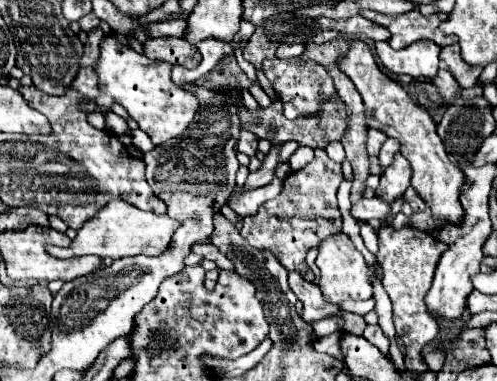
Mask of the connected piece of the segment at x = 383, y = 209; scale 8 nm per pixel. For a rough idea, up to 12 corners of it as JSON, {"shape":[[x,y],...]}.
{"shape":[[361,198],[351,206],[355,220],[385,220],[389,204]]}

